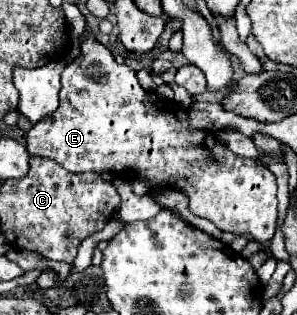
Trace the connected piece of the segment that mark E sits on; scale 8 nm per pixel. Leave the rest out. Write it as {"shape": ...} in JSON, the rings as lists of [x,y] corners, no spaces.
{"shape":[[[85,26],[79,46],[81,54],[61,74],[59,108],[27,132],[29,154],[49,158],[69,172],[129,172],[149,178],[153,182],[151,188],[175,186],[187,194],[191,212],[211,220],[219,230],[249,234],[257,242],[269,242],[277,220],[277,182],[273,172],[257,166],[251,158],[229,152],[213,132],[189,130],[187,110],[161,100],[155,92],[145,92],[137,82],[135,70],[127,64],[117,64],[111,50],[95,38],[89,26]]]}

